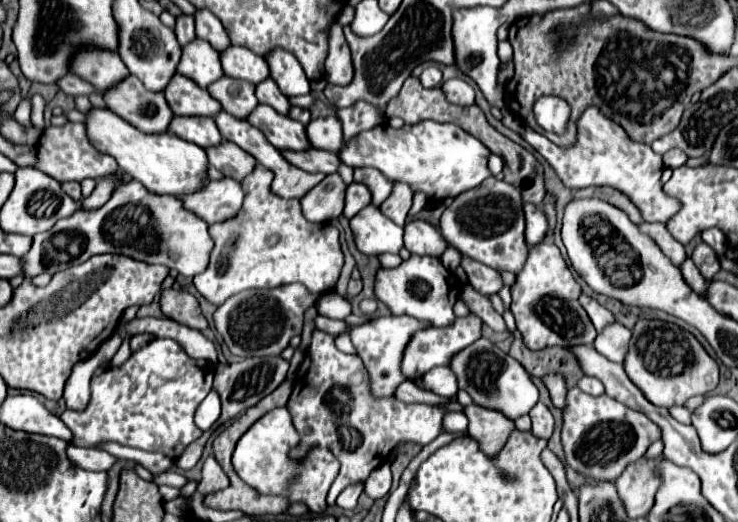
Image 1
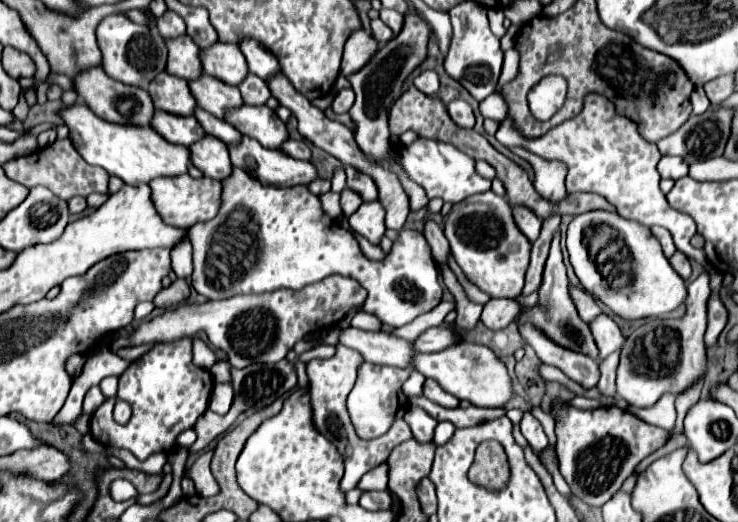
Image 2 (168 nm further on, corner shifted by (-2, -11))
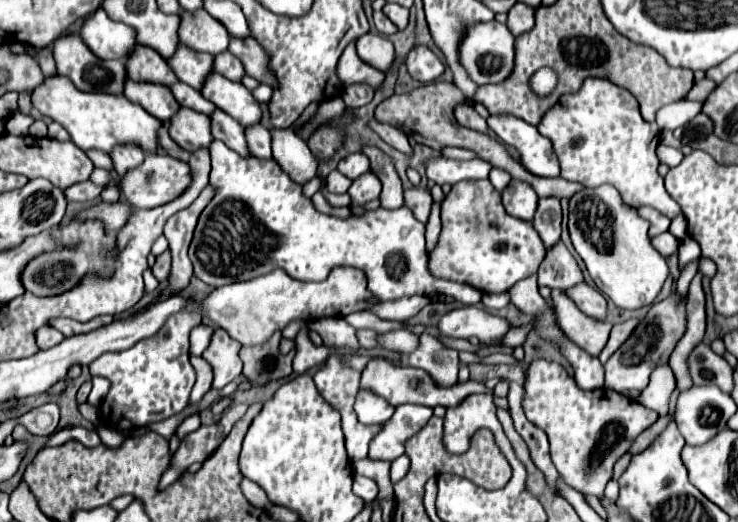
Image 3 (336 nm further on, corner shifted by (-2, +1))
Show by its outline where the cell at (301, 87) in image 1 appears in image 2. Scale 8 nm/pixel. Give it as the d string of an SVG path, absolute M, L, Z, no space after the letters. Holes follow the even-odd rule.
M245 38L241 40L239 48L247 60L251 74L267 80L267 76L279 72L279 62L275 60L275 56L271 56L271 52L267 52L267 48L263 48L263 44L257 44L253 38Z

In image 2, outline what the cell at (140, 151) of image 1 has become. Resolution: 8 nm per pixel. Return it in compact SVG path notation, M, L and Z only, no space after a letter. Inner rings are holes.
M83 102L65 106L57 114L67 124L69 138L77 148L77 152L83 156L83 160L87 164L105 168L109 174L119 176L127 184L137 184L137 182L149 184L149 180L157 176L179 176L187 172L189 150L185 146L163 140L163 136L159 136L151 126L107 122L95 116L95 112L91 112Z

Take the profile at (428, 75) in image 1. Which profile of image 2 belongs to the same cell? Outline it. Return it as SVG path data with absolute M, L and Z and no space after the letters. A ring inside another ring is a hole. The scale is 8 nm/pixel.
M423 70L417 78L413 78L413 86L427 96L433 96L439 90L439 76L435 70Z

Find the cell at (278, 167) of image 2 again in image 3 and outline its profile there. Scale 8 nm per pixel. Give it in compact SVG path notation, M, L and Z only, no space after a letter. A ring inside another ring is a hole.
M217 110L215 114L211 114L211 134L215 140L225 142L229 148L239 152L239 156L251 158L243 124L239 124L235 118L227 116L223 110Z

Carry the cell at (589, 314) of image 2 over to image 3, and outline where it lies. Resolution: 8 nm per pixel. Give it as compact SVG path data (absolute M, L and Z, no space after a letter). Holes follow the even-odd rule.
M563 242L547 250L547 256L539 266L539 284L559 290L569 290L581 282L583 282L581 268L577 266L569 250L563 246Z

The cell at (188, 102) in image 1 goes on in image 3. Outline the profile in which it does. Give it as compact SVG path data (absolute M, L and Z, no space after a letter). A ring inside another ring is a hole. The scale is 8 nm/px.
M137 46L135 54L127 60L127 74L135 82L149 82L149 84L163 84L171 88L179 78L169 68L167 60L159 56L153 48Z

